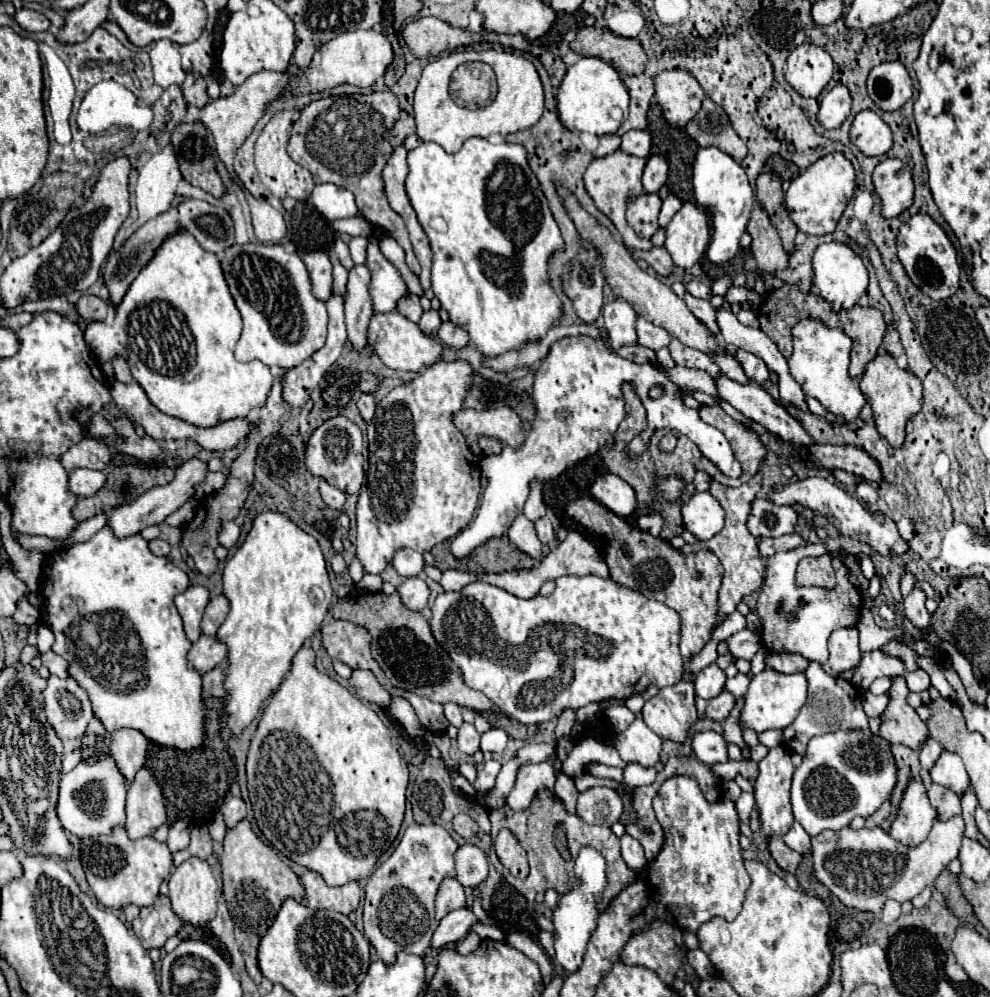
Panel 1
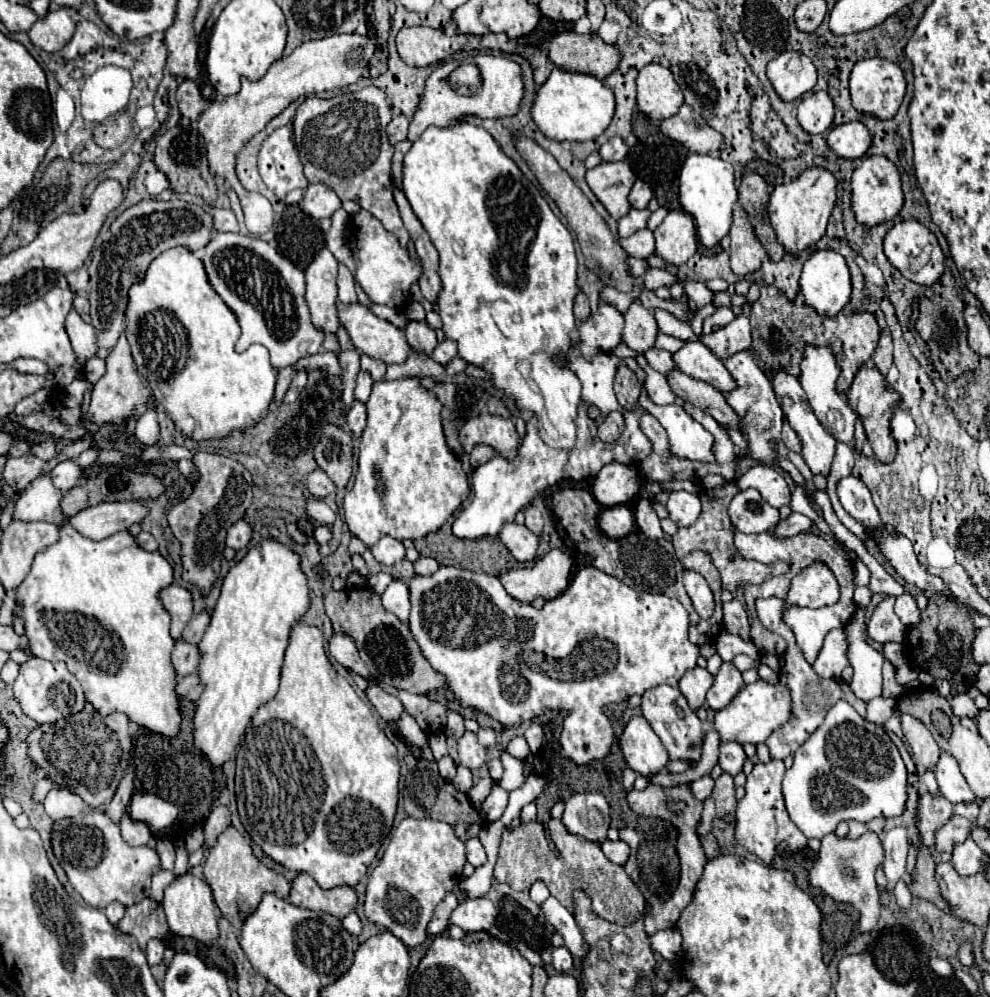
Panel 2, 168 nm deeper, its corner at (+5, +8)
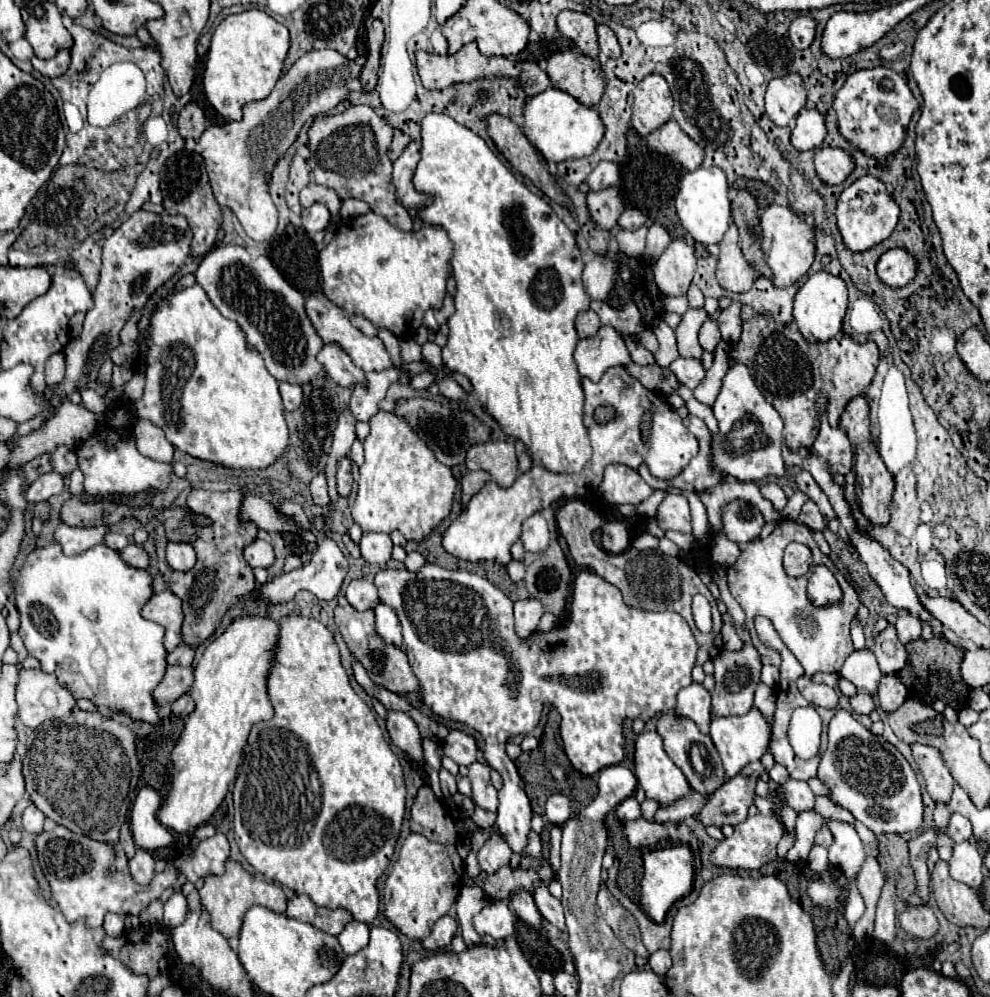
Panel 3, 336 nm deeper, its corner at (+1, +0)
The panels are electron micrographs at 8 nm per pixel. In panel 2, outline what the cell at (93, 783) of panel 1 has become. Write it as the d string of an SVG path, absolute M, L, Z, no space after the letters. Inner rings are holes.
M54 787L48 795L46 795L46 801L44 801L44 811L50 819L58 821L58 819L64 819L64 817L76 817L80 813L86 813L90 811L88 805L72 791L68 789L58 789Z

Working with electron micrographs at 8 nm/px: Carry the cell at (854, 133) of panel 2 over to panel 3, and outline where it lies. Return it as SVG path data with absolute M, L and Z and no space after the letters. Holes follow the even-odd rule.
M826 147L820 149L814 157L816 173L830 185L844 183L846 177L854 171L854 161L846 149L840 147Z

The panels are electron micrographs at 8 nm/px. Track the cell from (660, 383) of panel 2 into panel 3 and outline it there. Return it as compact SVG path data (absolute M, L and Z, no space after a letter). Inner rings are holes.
M604 325L596 335L578 341L574 359L582 377L598 381L606 369L630 363L630 353L624 337L614 327Z

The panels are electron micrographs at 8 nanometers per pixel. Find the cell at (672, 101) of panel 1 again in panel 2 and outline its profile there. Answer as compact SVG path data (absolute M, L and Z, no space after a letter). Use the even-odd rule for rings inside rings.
M650 63L638 73L636 85L638 109L652 121L662 121L676 115L678 107L684 103L682 91L672 73L658 63Z

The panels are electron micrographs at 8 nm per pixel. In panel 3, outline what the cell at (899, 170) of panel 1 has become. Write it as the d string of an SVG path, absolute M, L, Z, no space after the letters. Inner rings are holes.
M864 175L842 191L838 199L836 217L838 217L838 229L842 233L846 247L852 251L866 251L890 237L890 233L898 225L900 207L894 201L892 193L886 189L886 185L878 177Z

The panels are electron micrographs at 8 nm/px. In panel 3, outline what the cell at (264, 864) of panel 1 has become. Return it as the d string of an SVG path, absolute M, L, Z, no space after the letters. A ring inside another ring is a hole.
M232 859L226 861L226 871L220 877L210 875L204 881L204 887L200 889L200 897L202 897L202 907L212 917L212 927L216 931L220 931L224 937L238 935L238 931L242 927L242 919L252 905L264 905L264 907L270 907L272 911L278 911L278 913L286 911L286 895L276 883L256 879L238 861L232 861Z

